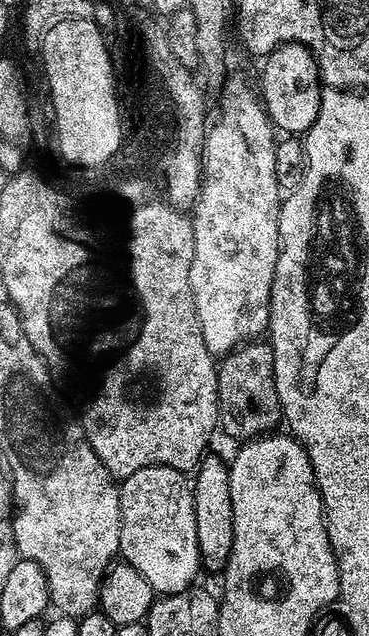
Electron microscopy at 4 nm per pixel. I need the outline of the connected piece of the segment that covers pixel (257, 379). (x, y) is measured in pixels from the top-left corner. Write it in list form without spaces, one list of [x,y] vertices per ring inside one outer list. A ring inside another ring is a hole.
[[[252,341],[222,356],[217,367],[217,401],[219,427],[231,439],[246,441],[274,432],[280,426],[283,410],[277,397],[273,353],[267,341]]]

